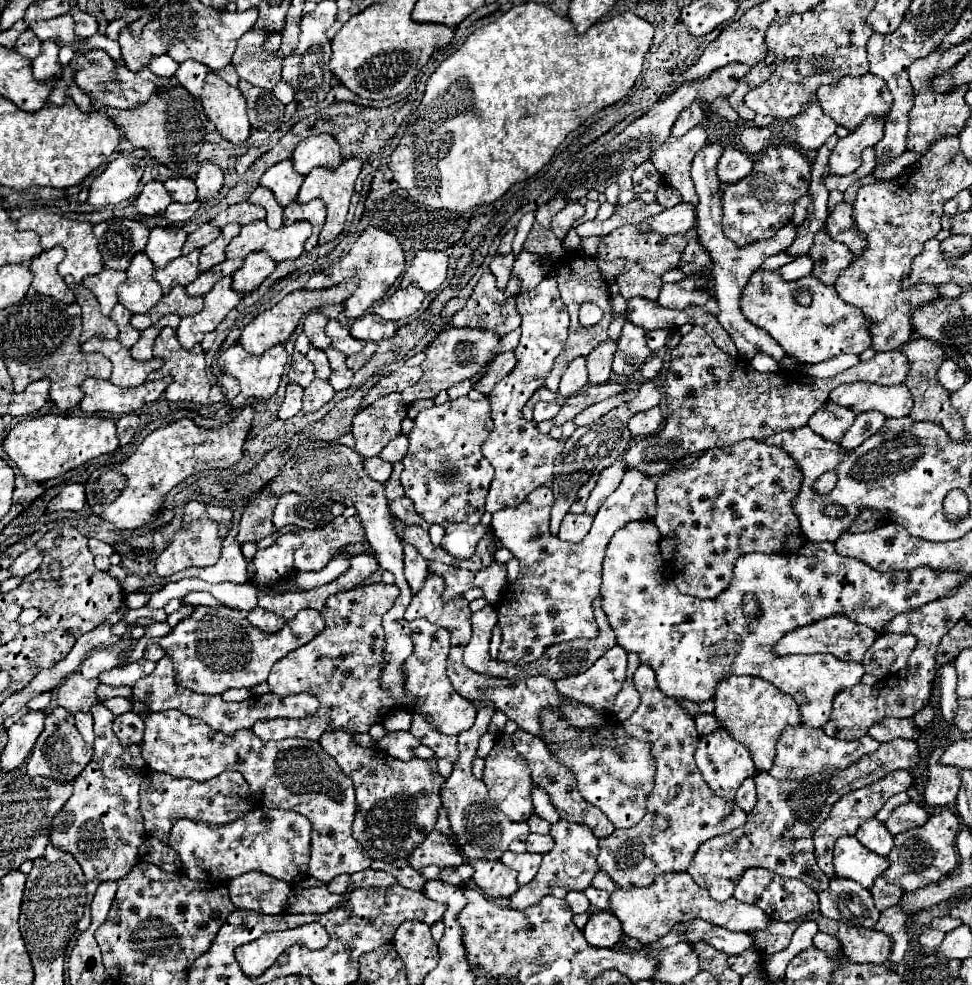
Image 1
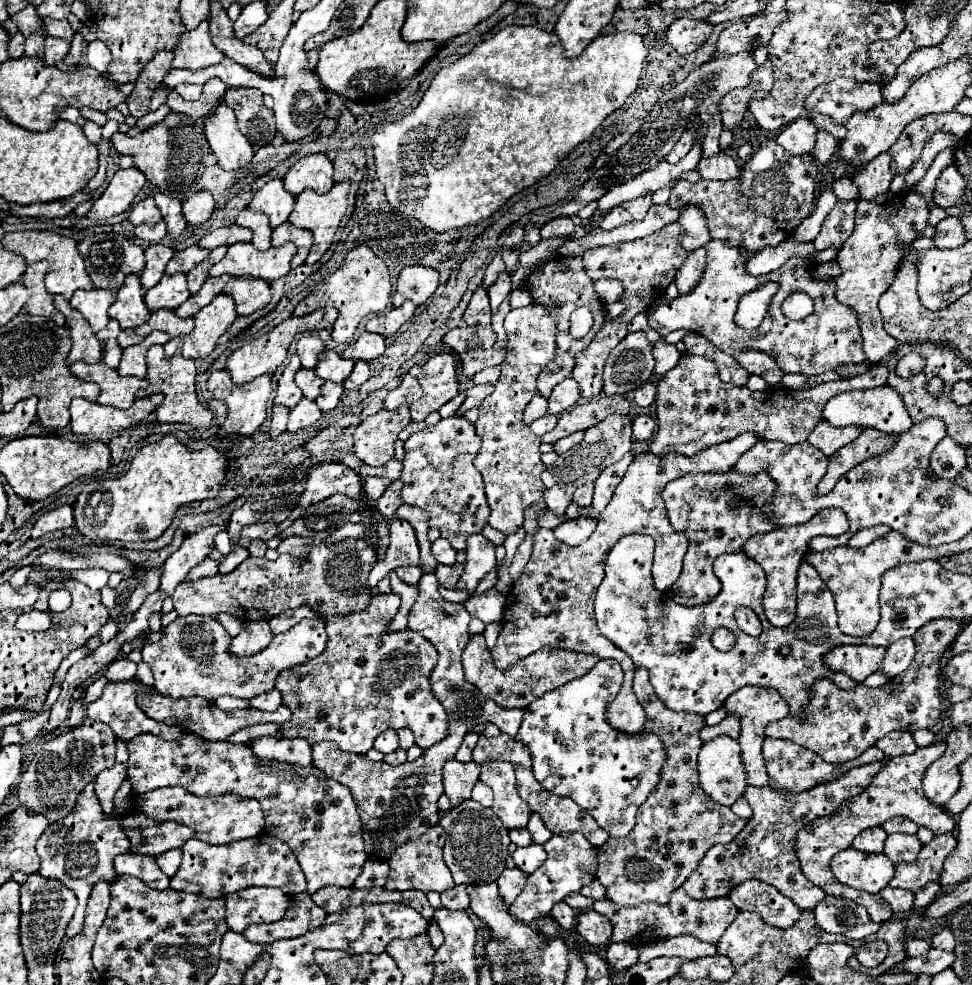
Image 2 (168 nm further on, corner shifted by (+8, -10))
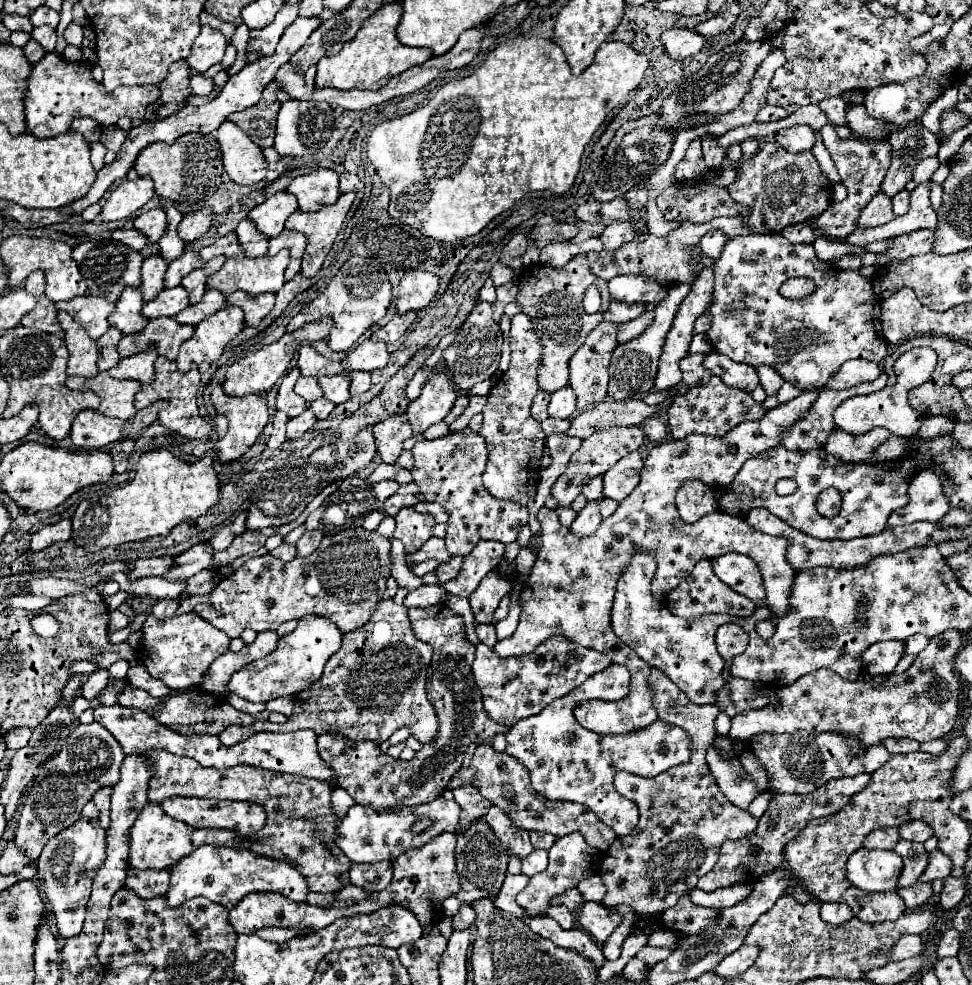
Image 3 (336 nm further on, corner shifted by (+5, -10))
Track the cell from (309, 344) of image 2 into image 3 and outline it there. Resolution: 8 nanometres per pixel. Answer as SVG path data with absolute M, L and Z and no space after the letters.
M310 344L300 346L298 368L300 368L302 376L334 376L334 374L344 372L344 368L338 360L328 360Z

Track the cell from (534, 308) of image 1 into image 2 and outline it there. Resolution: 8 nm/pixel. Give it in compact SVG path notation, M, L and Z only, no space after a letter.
M529 304L527 308L511 310L505 318L505 330L509 336L507 356L501 364L501 378L495 384L493 394L489 394L479 406L479 420L475 432L481 436L483 446L475 456L475 468L481 472L485 482L485 494L491 508L489 526L513 534L523 526L523 510L543 496L543 462L539 444L541 438L523 424L523 410L537 392L535 380L539 372L555 356L555 316L547 314L539 304Z

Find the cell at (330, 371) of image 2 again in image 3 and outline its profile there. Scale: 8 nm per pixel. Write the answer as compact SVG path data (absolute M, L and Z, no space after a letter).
M348 372L336 374L336 376L320 376L318 378L322 390L324 390L324 398L328 398L334 404L342 404L348 400L348 388L350 388L350 376Z

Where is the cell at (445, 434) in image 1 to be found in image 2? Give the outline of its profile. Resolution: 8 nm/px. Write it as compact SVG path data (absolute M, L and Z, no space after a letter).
M459 416L443 418L437 426L415 432L405 442L401 498L405 504L427 510L431 514L429 526L437 526L455 550L463 550L467 538L487 526L491 512L483 492L483 478L473 466L479 448L481 438L475 434L475 426Z

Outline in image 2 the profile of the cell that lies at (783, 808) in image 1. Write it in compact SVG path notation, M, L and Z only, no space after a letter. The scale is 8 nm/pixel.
M885 760L853 768L829 784L819 784L817 788L799 794L777 792L769 786L765 788L747 786L743 796L753 808L753 818L741 830L741 836L737 836L737 840L729 844L717 844L705 854L705 860L699 864L699 868L685 880L683 890L693 898L723 898L729 896L729 892L737 884L757 878L761 882L775 886L801 910L813 910L825 898L825 892L803 876L795 856L795 836L799 828L803 828L805 824L821 816L833 814L845 800L859 796L869 786L873 776L881 770L881 766L885 766Z

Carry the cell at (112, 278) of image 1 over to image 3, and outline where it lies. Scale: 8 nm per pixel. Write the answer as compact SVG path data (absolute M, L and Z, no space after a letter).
M78 296L68 302L56 304L58 310L66 310L92 340L98 340L108 330L108 314L114 308L114 302L104 300L102 296Z

